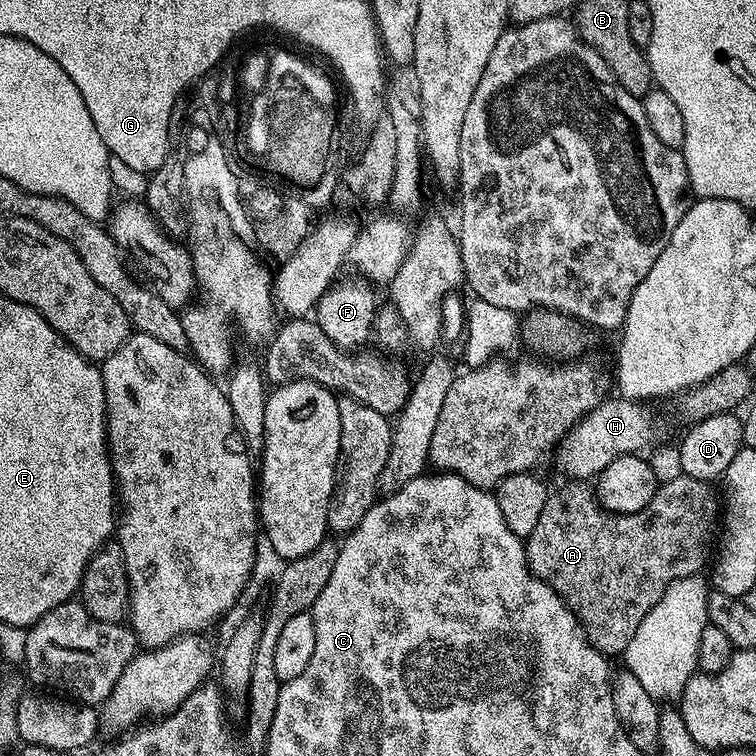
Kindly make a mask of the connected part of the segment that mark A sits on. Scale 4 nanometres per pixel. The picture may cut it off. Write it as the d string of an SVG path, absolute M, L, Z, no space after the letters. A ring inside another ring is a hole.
M682 475L670 482L660 484L654 498L650 498L650 502L642 510L638 510L634 514L622 514L620 516L617 512L607 512L600 505L591 483L571 478L565 479L563 482L565 484L560 484L557 488L553 487L549 491L546 502L542 506L542 514L538 517L538 523L534 525L534 530L526 538L524 549L528 559L528 569L539 580L549 584L567 602L569 610L580 619L580 627L584 630L584 637L592 643L594 648L609 658L619 657L626 650L626 646L630 646L630 638L634 638L642 618L646 618L646 614L650 614L650 610L654 610L654 602L658 602L662 598L662 594L666 594L666 590L673 582L705 571L710 560L710 553L714 548L714 537L718 532L718 496L717 493L716 496L712 493L713 485L709 481Z

